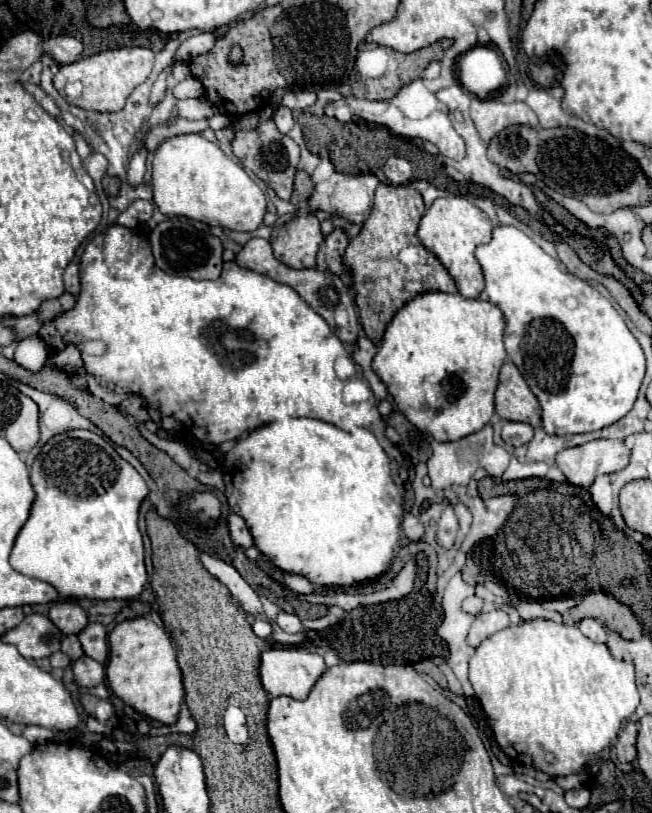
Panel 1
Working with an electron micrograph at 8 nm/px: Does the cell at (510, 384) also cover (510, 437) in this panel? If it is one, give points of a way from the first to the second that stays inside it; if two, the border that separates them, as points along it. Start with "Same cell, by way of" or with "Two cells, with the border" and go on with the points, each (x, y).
Two cells, with the border (504, 421), (525, 422), (526, 424), (531, 424), (534, 427)

